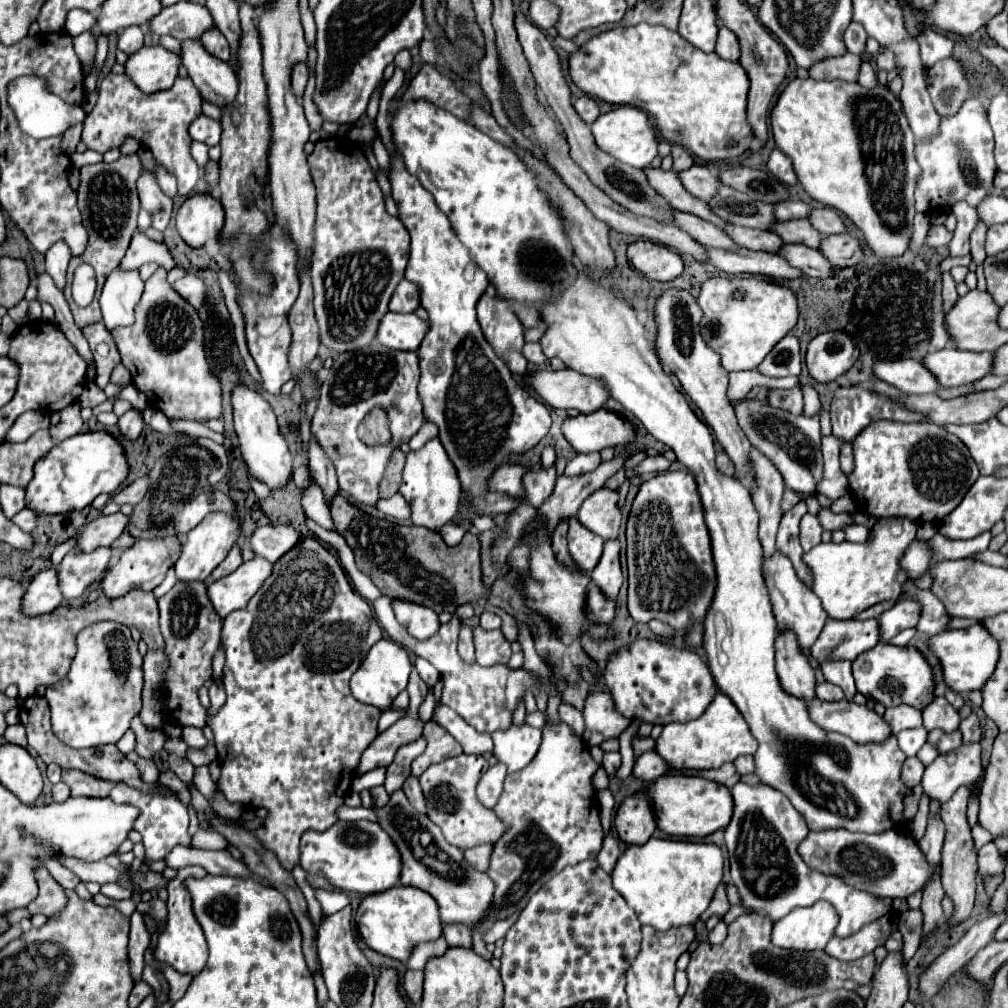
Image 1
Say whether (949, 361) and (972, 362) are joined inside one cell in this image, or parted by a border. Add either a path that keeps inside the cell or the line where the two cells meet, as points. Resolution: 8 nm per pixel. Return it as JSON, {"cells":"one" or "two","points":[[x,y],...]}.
{"cells":"one","points":[[960,359]]}

